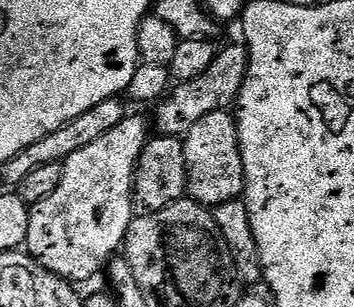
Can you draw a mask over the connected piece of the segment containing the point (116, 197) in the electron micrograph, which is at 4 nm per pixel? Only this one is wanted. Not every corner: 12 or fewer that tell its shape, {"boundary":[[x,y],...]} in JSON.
{"boundary":[[130,114],[66,159],[24,248],[64,280],[119,255],[147,139]]}

